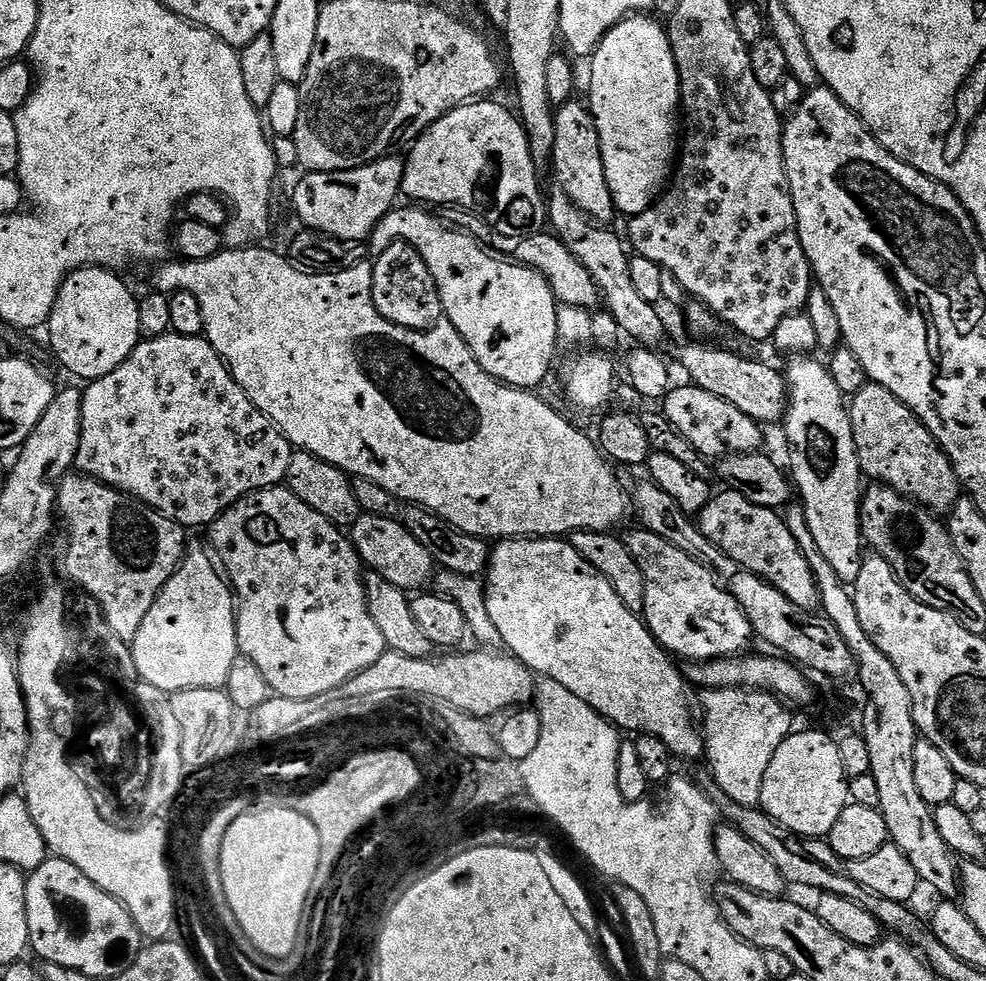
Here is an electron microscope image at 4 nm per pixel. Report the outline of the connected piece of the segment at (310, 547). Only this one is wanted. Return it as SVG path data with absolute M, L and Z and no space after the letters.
M286 486L259 488L249 496L243 496L241 500L231 504L225 512L221 512L217 520L207 529L207 532L209 538L212 539L213 549L211 548L211 551L218 557L219 563L226 573L226 579L234 589L236 597L236 646L239 655L245 656L258 666L269 689L275 695L298 698L299 700L316 700L327 697L332 694L327 694L327 692L332 692L335 688L336 691L343 689L344 683L351 676L356 676L362 670L366 670L366 666L374 666L374 662L378 662L378 658L382 658L386 647L377 623L370 616L370 610L367 606L365 573L360 572L362 561L359 554L356 553L356 547L352 545L351 539L341 529L337 528L335 524L331 524L326 518L322 518L322 514L318 514L318 510L310 510L310 506L306 506L306 502L302 502L302 498L298 498Z

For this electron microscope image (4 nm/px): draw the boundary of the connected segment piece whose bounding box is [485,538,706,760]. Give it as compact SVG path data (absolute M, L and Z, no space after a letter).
M505 538L499 541L491 549L488 557L485 600L490 619L501 634L503 647L517 660L521 660L527 668L532 669L537 677L548 677L553 679L554 682L566 686L571 693L576 694L578 698L582 698L583 702L588 703L599 716L606 717L611 724L615 724L617 728L625 733L632 732L631 734L662 738L662 742L666 742L666 746L671 750L673 757L680 759L681 756L684 760L696 760L699 756L701 759L705 755L704 737L698 731L697 721L696 724L692 721L692 708L688 705L687 690L689 691L689 689L686 687L686 680L682 675L681 669L679 672L672 665L674 663L673 657L665 652L659 642L652 637L652 632L648 629L643 619L637 613L626 610L622 598L618 598L618 594L614 594L614 586L610 586L610 582L606 582L606 578L602 578L602 574L598 574L598 570L594 570L594 566L590 566L590 562L586 562L586 558L582 558L582 554L578 554L578 550L574 550L574 546L567 539Z

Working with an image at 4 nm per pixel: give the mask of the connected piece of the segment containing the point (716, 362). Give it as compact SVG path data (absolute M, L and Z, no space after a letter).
M688 344L684 348L684 368L688 371L687 379L696 387L706 390L709 394L715 394L718 398L726 398L730 406L738 406L742 414L750 414L757 424L769 426L779 425L784 419L788 407L788 394L786 391L786 376L783 371L771 368L760 360L751 360L748 356L739 356L736 352L727 352L724 348L715 348L712 344Z

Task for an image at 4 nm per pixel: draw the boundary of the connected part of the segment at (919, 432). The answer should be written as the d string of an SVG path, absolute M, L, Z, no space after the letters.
M863 384L851 397L848 416L852 419L860 471L869 481L890 486L898 494L937 514L952 511L962 495L952 459L941 450L923 422L902 401L894 398L886 386Z

